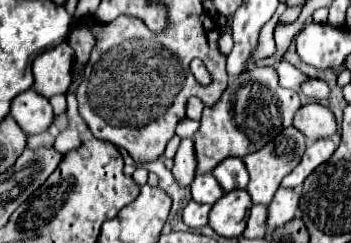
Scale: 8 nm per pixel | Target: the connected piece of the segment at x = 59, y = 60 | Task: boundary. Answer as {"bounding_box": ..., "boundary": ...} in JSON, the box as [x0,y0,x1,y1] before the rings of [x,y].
{"bounding_box":[33,43,73,97],"boundary":[[[61,43],[33,61],[33,89],[45,97],[67,93],[73,81],[73,49]]]}

